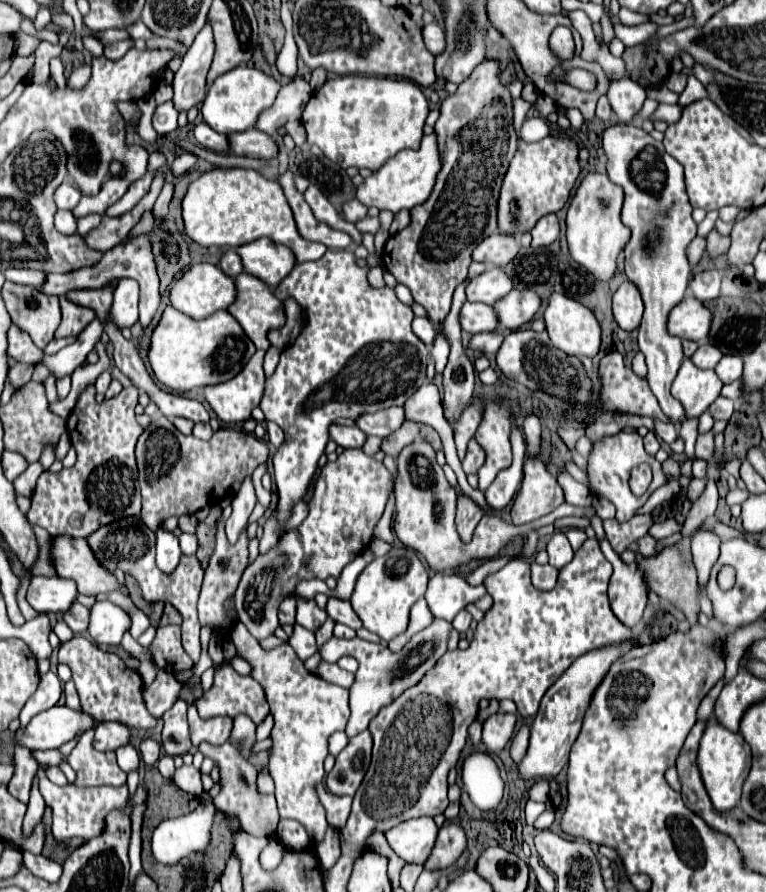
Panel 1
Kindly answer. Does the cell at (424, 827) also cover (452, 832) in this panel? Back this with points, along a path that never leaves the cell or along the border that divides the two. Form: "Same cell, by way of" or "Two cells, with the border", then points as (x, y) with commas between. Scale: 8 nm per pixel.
Two cells, with the border (424, 866), (426, 864), (427, 858), (430, 858), (430, 855), (432, 854), (432, 849), (434, 849), (435, 847), (435, 842), (438, 838), (439, 829)

